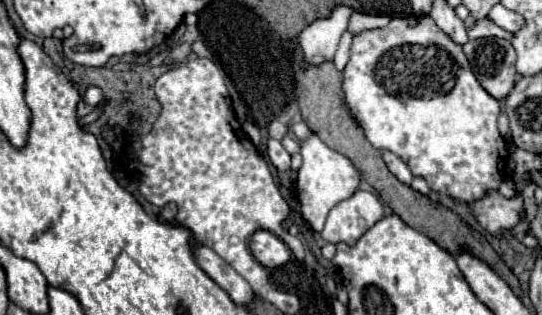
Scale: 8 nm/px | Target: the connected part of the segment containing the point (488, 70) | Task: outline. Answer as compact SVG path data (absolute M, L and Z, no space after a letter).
M498 37L474 39L464 45L478 83L498 101L502 101L516 81L516 51L510 41Z

